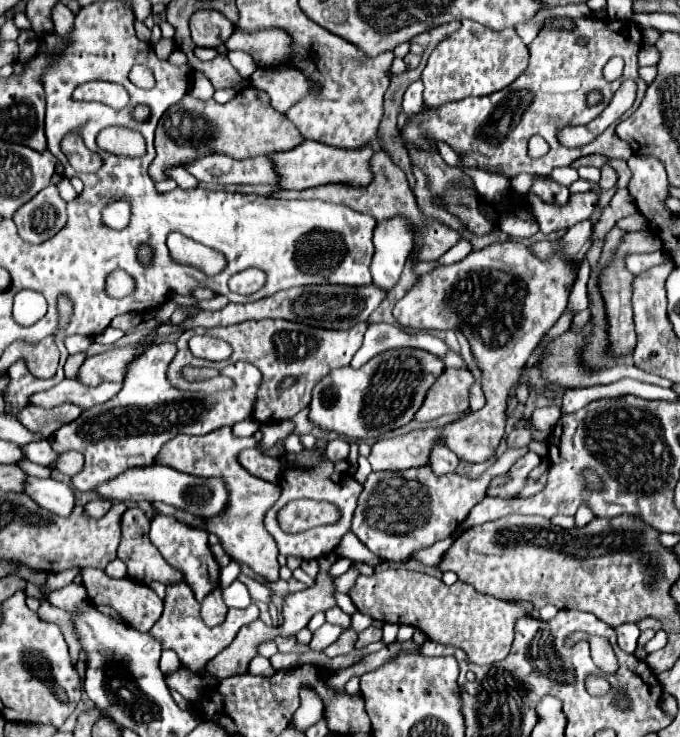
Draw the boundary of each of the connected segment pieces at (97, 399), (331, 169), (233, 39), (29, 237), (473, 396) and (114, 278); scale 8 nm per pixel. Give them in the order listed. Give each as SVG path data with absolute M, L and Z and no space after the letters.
M63 379L59 385L47 389L47 391L39 391L33 393L29 397L29 405L37 405L43 409L53 409L65 403L73 403L81 409L89 409L95 405L101 405L103 401L111 399L115 395L115 391L121 389L121 383L105 383L105 385L97 385L97 387L85 387L81 383L77 383L75 379Z
M303 141L299 147L291 151L281 151L281 153L269 153L269 161L273 163L273 169L279 177L279 187L283 189L307 189L315 185L325 185L325 183L349 183L363 187L371 181L369 173L369 159L373 151L371 147L363 147L357 151L347 151L347 149L335 149L317 141Z
M235 29L225 41L225 49L241 49L253 57L258 67L275 68L288 62L292 41L291 35L283 29L263 29L253 33Z
M49 185L47 189L39 191L31 201L15 211L13 221L21 239L29 243L43 243L53 237L67 221L65 201L61 199L59 189Z
M475 381L469 387L469 403L471 403L471 411L477 411L477 409L483 407L483 391L481 391L479 381Z
M117 269L113 271L109 277L107 277L107 295L109 297L115 297L115 299L123 299L127 295L133 293L135 289L135 281L131 279L131 275L127 275L123 269Z

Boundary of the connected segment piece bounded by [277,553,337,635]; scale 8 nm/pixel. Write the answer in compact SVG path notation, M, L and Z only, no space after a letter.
M327 553L321 555L317 561L319 573L313 587L299 591L296 595L287 595L283 605L283 625L277 627L277 635L295 635L301 631L307 621L317 611L327 611L337 605L335 601L335 579L329 575L331 565L335 563L337 555Z

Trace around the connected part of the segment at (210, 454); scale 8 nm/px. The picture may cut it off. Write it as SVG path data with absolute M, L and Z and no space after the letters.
M231 427L215 429L207 435L179 433L177 437L169 439L161 447L155 463L165 465L165 467L173 467L181 473L195 475L195 477L219 477L219 479L223 479L223 483L227 485L227 491L229 491L227 507L215 517L207 517L203 521L201 529L207 533L215 533L221 539L225 553L231 555L235 561L249 565L257 575L265 577L267 581L277 581L280 569L280 565L277 563L279 553L277 553L275 539L263 527L263 517L279 499L281 493L277 493L277 491L281 487L278 483L253 477L247 469L243 469L243 465L237 459L239 451L243 451L247 447L255 447L255 443L257 443L255 437L235 437L231 433Z

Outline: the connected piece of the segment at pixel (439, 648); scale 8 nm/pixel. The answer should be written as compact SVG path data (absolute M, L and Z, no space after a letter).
M425 641L425 643L421 645L421 655L425 655L425 657L453 655L453 657L457 657L457 661L459 661L459 649L457 649L457 647L451 647L451 645L441 645L441 643L435 643L435 641Z

